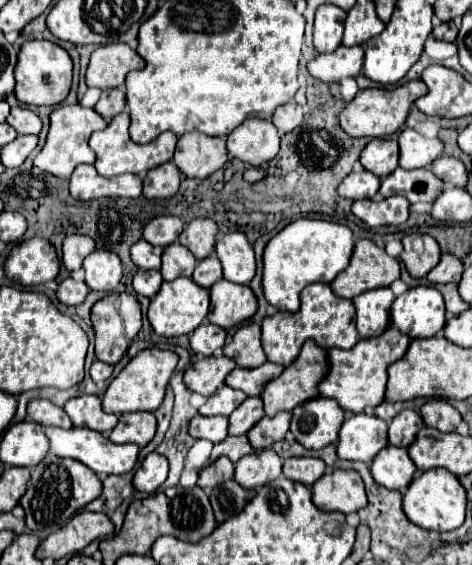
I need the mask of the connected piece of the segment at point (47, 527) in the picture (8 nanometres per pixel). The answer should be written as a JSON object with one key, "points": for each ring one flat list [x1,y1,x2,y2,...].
{"points":[[48,454,42,462,38,462,32,470,32,478,28,482,26,494,20,498,20,506,26,512,26,526,32,532,40,532,40,536,48,536,60,530,76,512,80,512,88,502,96,500,102,494,102,482,88,466,80,466,80,462,72,462,72,458,56,458]]}

